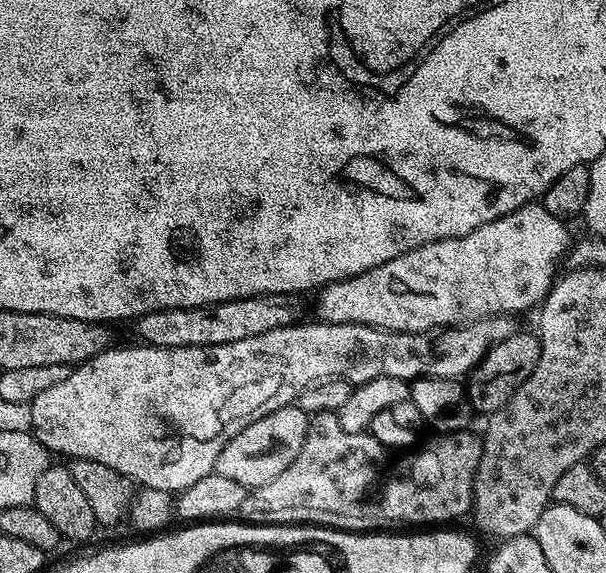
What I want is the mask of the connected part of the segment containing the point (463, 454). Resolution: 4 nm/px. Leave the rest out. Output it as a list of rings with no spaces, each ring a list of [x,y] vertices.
[[[328,412],[316,414],[307,423],[307,435],[305,444],[301,444],[301,452],[297,452],[297,460],[281,472],[281,476],[276,476],[269,480],[269,484],[257,486],[247,491],[247,499],[241,504],[238,517],[248,524],[258,524],[260,526],[325,526],[332,530],[346,530],[348,532],[387,532],[392,528],[431,528],[436,524],[451,524],[454,518],[459,518],[463,513],[471,510],[471,499],[475,497],[475,473],[481,460],[483,451],[483,439],[478,433],[471,434],[470,429],[456,430],[454,432],[443,432],[438,436],[431,436],[424,446],[419,446],[416,450],[411,450],[408,454],[390,454],[371,432],[345,432],[341,428],[341,420],[338,413]]]

